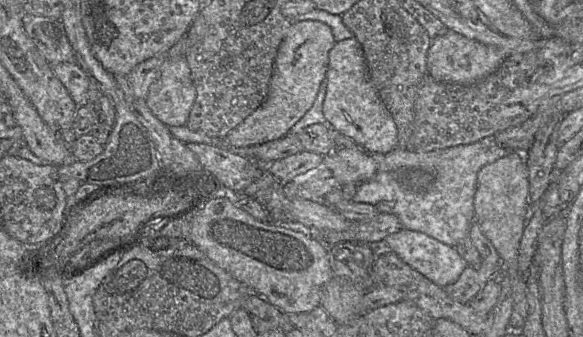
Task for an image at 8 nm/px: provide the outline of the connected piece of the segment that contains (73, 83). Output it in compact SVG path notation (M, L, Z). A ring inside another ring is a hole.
M61 62L51 66L77 106L87 105L88 89L91 84L88 74L76 62Z

